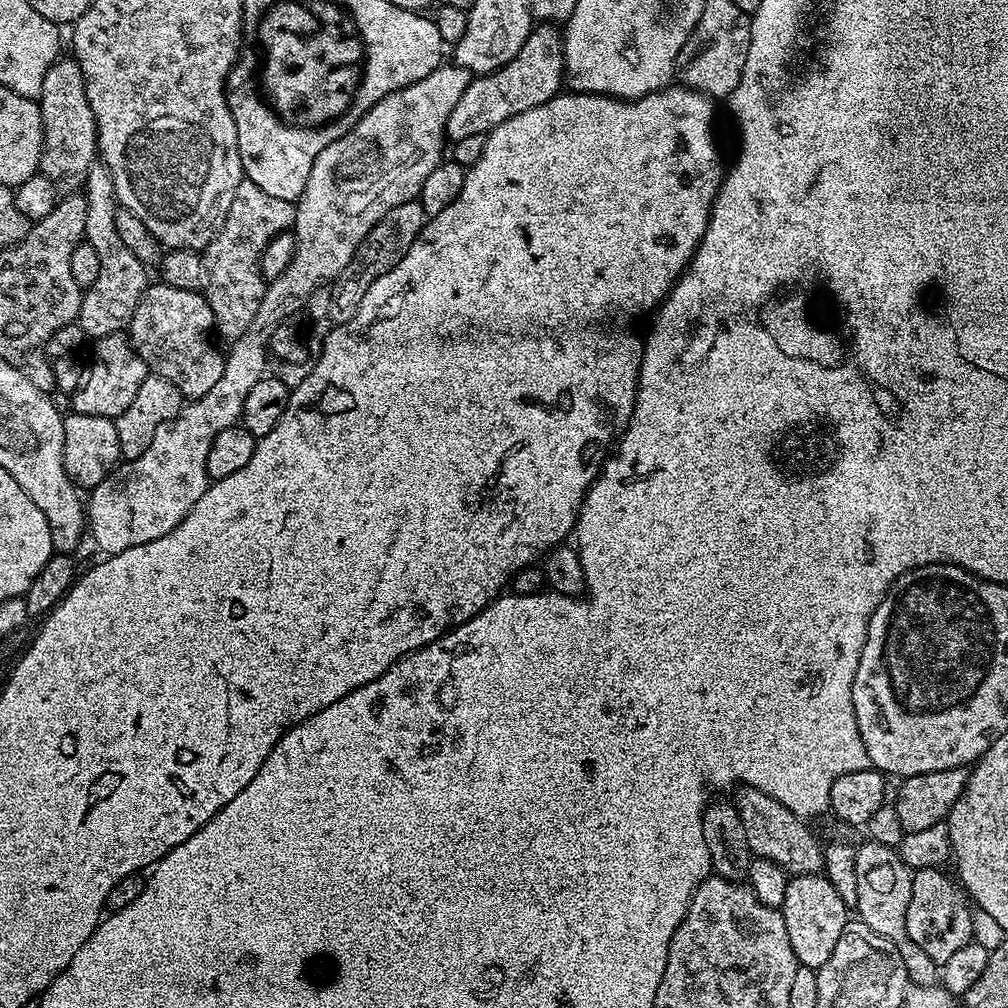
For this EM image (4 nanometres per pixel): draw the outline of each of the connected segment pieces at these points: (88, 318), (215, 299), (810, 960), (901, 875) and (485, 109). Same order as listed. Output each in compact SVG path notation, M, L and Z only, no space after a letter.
M103 162L90 166L88 177L82 185L88 198L86 206L86 226L84 240L98 254L98 278L83 293L80 301L78 323L85 337L99 338L115 332L124 332L132 323L132 315L144 291L150 286L149 269L130 252L122 242L121 235L115 230L115 214L118 207L114 178Z
M244 179L234 194L234 202L230 202L230 214L218 234L203 249L202 257L206 270L209 272L209 282L204 287L202 294L207 298L212 311L212 322L219 339L231 342L242 338L254 322L254 314L258 314L258 306L262 306L266 279L260 272L260 259L266 246L276 235L287 233L296 223L296 205L293 201L274 198L274 194L266 194L262 186L254 186L254 182Z
M802 874L789 879L788 885L782 889L782 911L786 922L786 934L790 934L790 946L794 946L797 965L818 970L834 954L834 946L838 946L838 938L842 938L842 930L850 919L850 909L844 905L842 898L834 891L834 886L823 874Z
M871 840L856 848L857 897L855 906L857 917L887 940L894 942L902 955L911 985L932 986L940 980L940 968L920 946L914 944L906 930L906 912L909 910L910 891L913 885L912 870L901 860L899 853L890 846Z
M552 22L537 23L526 38L522 50L518 50L518 54L514 54L506 66L477 75L468 83L454 110L450 110L450 118L446 122L449 141L492 132L502 122L514 118L514 114L542 106L542 102L558 95L565 83L564 42L556 28L557 25Z

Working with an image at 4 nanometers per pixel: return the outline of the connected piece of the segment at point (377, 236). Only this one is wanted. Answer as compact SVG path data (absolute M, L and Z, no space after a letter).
M414 199L410 202L402 202L402 206L394 206L394 210L390 210L390 214L383 216L372 227L370 234L366 234L366 238L358 246L354 258L350 258L350 262L346 262L346 266L338 273L331 285L332 306L337 313L340 311L339 319L341 321L349 320L352 317L354 310L362 302L362 297L366 295L366 290L370 290L370 286L374 286L374 282L378 278L382 278L382 274L389 272L404 257L406 250L410 250L414 238L418 238L425 223L426 217L420 201Z

